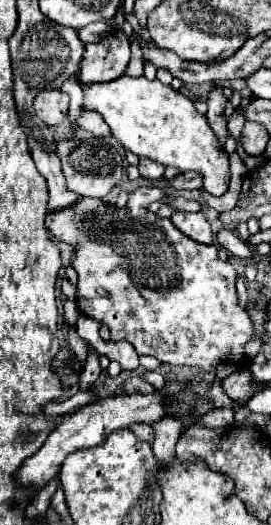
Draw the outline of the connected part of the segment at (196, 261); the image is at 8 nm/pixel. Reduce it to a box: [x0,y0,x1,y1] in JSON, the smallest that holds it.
[45,186,251,370]

